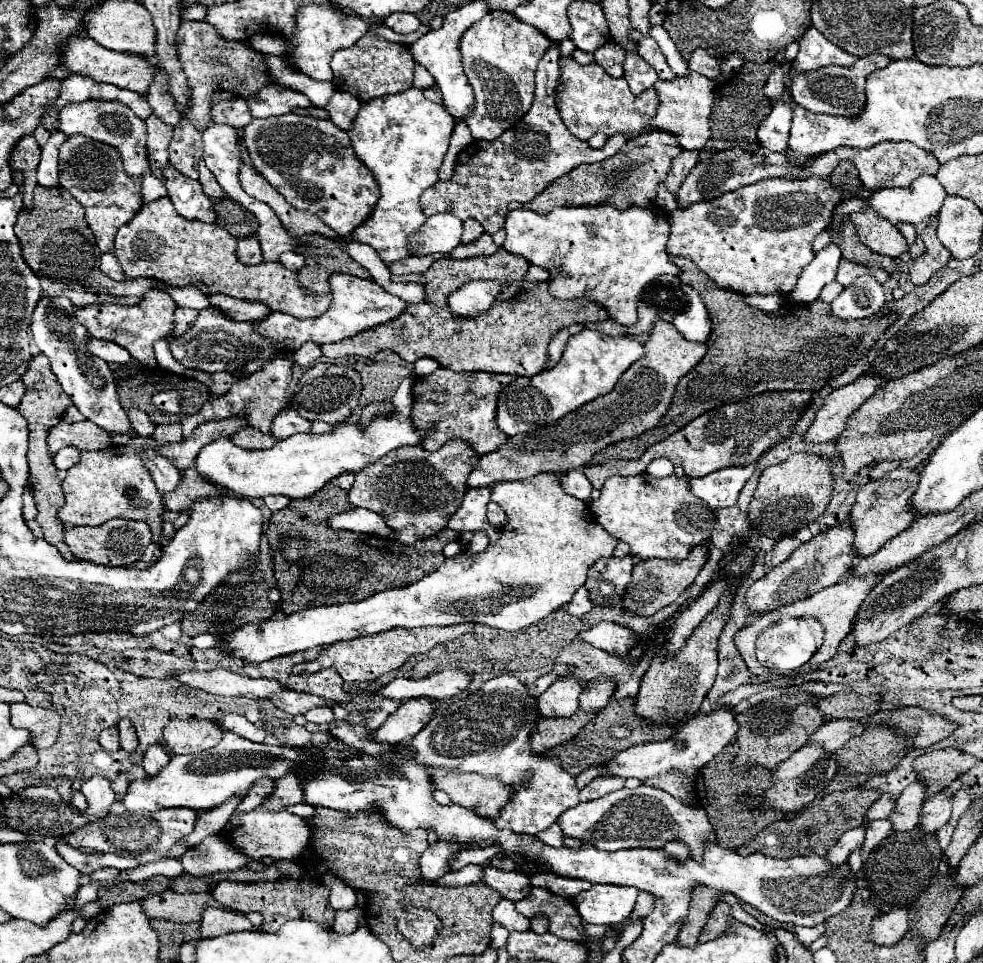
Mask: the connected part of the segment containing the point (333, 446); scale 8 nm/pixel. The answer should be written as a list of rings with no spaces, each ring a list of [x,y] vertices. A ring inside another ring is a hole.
[[[406,378],[394,398],[394,414],[378,416],[360,432],[356,424],[338,424],[332,434],[294,434],[286,440],[278,440],[268,450],[242,450],[228,438],[220,438],[204,446],[194,462],[194,468],[210,484],[218,484],[238,496],[264,498],[268,494],[284,494],[288,498],[306,498],[320,490],[330,478],[344,472],[360,472],[366,464],[378,460],[400,446],[416,446],[422,434],[412,426],[412,378]]]

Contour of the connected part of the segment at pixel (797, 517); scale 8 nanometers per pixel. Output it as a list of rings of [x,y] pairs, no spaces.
[[[794,454],[778,466],[770,466],[760,474],[754,498],[748,506],[750,528],[772,540],[782,536],[794,536],[802,526],[814,522],[828,506],[832,494],[830,462],[814,454]]]

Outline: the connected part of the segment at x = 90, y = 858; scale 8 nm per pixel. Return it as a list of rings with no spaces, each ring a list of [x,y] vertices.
[[[62,842],[56,844],[56,850],[62,854],[62,858],[80,870],[80,874],[84,876],[92,876],[92,872],[100,870],[100,868],[118,868],[118,870],[126,870],[126,868],[134,868],[138,866],[138,862],[132,858],[132,856],[118,856],[118,854],[102,854],[102,852],[96,852],[96,854],[84,854],[76,848],[70,848]]]

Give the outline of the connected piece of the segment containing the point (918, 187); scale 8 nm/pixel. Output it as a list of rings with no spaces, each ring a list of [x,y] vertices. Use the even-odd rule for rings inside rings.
[[[920,176],[918,180],[914,180],[914,184],[910,184],[908,188],[890,188],[890,190],[876,190],[874,194],[870,194],[870,198],[848,198],[844,204],[840,204],[833,211],[834,224],[840,226],[837,222],[837,215],[840,218],[858,212],[858,210],[874,210],[876,214],[882,214],[882,218],[890,220],[892,224],[900,224],[900,222],[910,222],[910,224],[920,224],[922,220],[926,220],[928,216],[938,214],[942,202],[946,198],[946,190],[940,186],[940,182],[934,176]]]

